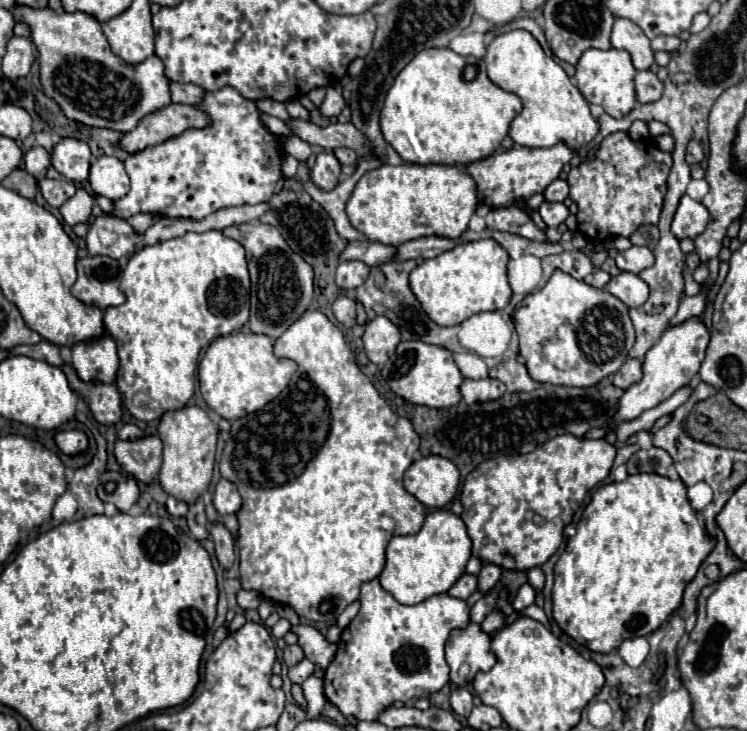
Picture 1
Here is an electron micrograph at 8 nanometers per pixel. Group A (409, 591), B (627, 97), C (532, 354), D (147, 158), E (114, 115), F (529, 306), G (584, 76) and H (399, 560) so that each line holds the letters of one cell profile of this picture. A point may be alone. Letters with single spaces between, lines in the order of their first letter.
A H
B G
C F
D
E

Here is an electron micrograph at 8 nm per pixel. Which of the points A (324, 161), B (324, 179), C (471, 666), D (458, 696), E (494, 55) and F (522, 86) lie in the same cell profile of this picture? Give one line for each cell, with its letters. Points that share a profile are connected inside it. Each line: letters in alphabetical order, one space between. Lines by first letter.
A B
C
D
E F

